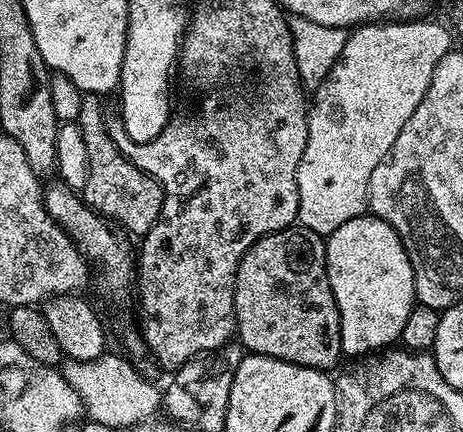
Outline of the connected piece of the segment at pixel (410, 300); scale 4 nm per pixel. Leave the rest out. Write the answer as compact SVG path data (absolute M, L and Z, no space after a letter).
M399 240L367 241L364 245L334 245L329 249L327 274L333 299L337 303L341 323L341 347L348 358L358 359L368 353L382 351L399 341L401 327L409 319L409 311L415 308L415 280L409 255Z

